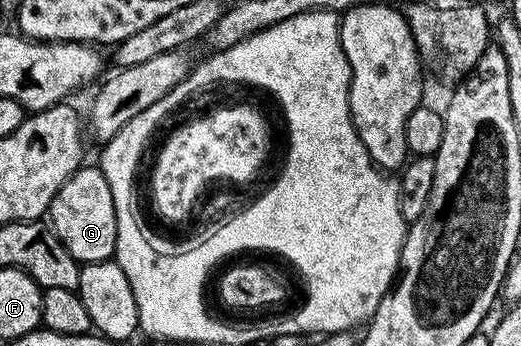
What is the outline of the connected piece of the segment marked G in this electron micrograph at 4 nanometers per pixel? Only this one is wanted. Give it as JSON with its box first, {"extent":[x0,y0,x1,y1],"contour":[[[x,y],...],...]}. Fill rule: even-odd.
{"extent":[46,167,116,261],"contour":[[[81,167],[66,178],[48,204],[46,221],[56,238],[76,261],[107,261],[116,252],[114,195],[99,168]]]}

